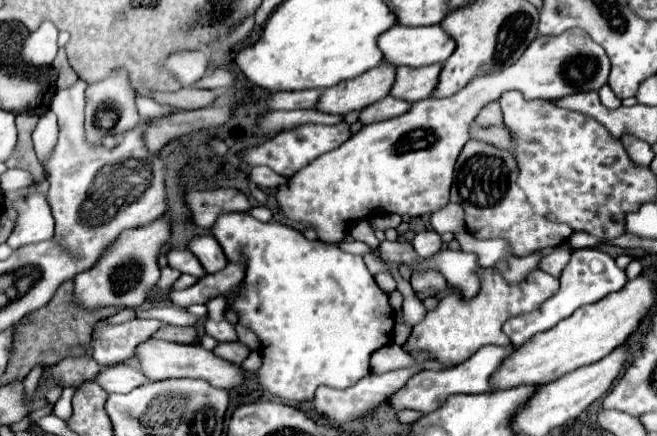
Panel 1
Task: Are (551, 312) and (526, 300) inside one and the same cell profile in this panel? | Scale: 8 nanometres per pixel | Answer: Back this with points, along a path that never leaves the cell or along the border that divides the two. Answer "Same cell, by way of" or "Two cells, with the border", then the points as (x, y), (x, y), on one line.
Two cells, with the border (510, 345), (510, 338), (503, 332), (503, 324), (511, 318), (527, 315), (540, 309), (547, 300), (550, 300), (559, 291), (559, 279)

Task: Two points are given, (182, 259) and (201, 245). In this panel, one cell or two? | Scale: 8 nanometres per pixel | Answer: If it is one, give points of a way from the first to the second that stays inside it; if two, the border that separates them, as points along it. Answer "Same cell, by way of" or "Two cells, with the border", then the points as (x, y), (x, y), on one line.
Two cells, with the border (187, 249), (189, 249), (197, 257), (197, 260), (199, 260), (199, 262), (203, 265), (204, 271), (206, 273)

